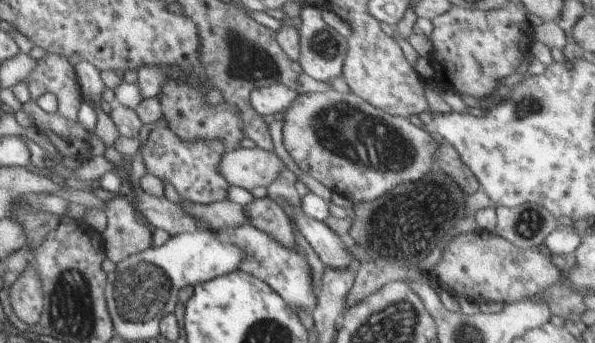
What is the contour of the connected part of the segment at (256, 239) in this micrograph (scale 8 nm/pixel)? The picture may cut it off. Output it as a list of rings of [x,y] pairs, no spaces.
[[[244,223],[233,227],[220,227],[212,230],[213,236],[223,243],[234,243],[243,249],[243,259],[239,262],[237,270],[244,271],[262,282],[265,282],[274,292],[277,292],[284,302],[293,310],[306,310],[312,314],[317,307],[317,292],[314,291],[312,281],[312,268],[302,250],[298,252],[283,245],[279,240],[262,232],[252,224]]]

